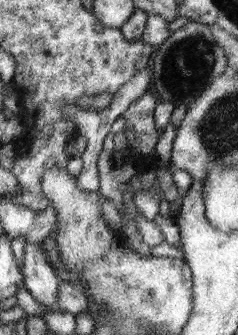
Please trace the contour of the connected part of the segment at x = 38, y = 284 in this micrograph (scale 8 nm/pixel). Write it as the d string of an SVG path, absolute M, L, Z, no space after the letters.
M27 242L22 266L24 285L34 301L44 305L46 310L55 310L58 284L62 279L48 259L44 246Z

